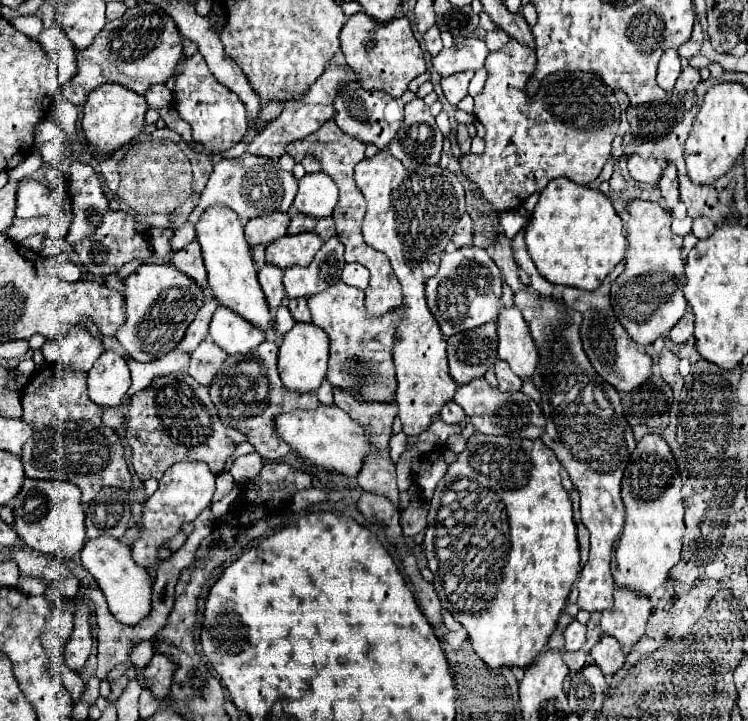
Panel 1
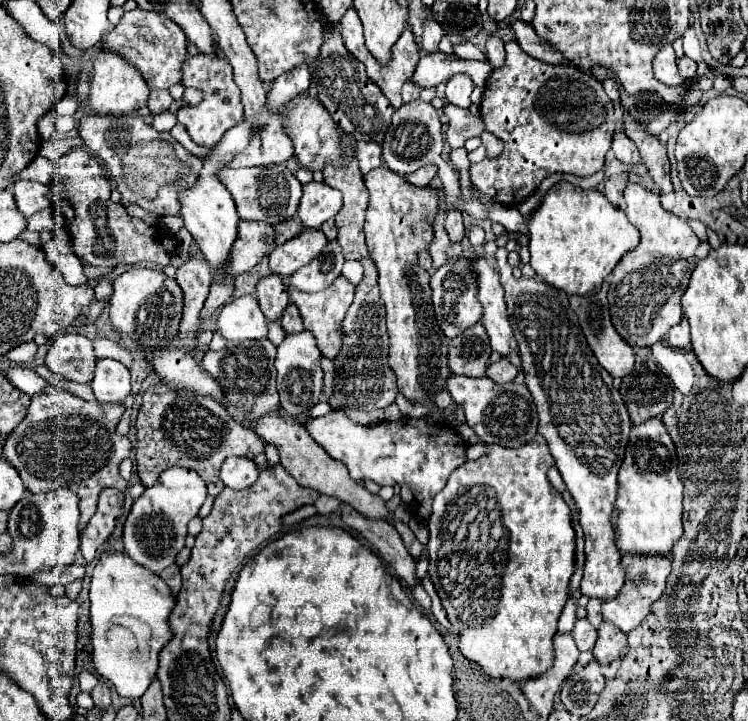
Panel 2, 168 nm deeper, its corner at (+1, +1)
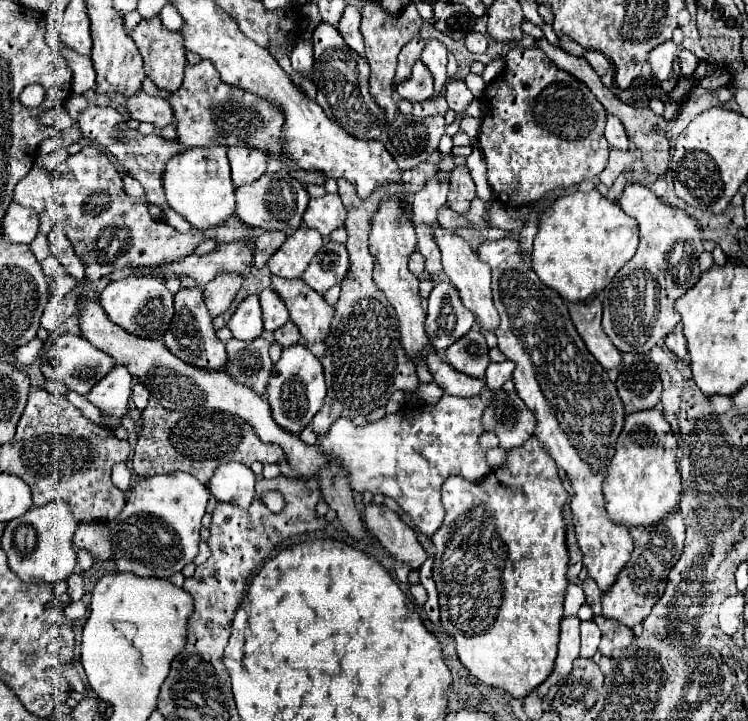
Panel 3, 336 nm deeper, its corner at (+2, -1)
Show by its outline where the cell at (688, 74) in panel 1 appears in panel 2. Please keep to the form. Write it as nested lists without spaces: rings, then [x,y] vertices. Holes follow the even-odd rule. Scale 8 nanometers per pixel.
[[[682,57],[682,59],[678,59],[678,69],[680,69],[680,75],[684,77],[684,79],[692,79],[692,77],[696,77],[696,61],[692,61],[690,57]]]

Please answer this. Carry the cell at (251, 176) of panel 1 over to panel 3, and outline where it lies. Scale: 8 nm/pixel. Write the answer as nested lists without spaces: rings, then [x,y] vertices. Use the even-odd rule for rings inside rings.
[[[263,173],[255,183],[247,183],[235,189],[237,195],[237,217],[247,227],[259,227],[265,231],[295,231],[301,227],[301,217],[305,213],[309,193],[305,185],[287,173],[287,177]]]

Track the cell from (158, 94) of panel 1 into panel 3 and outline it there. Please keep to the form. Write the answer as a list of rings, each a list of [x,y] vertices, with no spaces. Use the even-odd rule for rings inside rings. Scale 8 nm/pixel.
[[[147,93],[133,95],[127,99],[127,111],[131,119],[137,121],[149,121],[157,129],[163,129],[167,123],[173,121],[173,111],[167,99],[163,97],[151,97]]]

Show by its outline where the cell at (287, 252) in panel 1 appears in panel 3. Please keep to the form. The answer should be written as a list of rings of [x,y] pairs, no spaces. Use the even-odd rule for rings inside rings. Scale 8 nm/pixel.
[[[299,229],[287,237],[283,247],[269,259],[269,269],[273,275],[295,279],[301,277],[309,267],[315,253],[323,247],[323,237],[315,229]]]

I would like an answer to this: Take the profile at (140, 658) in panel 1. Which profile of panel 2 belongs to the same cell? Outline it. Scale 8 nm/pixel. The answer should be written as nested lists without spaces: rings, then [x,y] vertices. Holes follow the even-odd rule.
[[[104,553],[90,581],[90,625],[92,661],[96,673],[108,681],[120,697],[140,699],[158,671],[158,653],[174,631],[168,617],[176,597],[168,585],[148,569],[136,565],[128,555]]]

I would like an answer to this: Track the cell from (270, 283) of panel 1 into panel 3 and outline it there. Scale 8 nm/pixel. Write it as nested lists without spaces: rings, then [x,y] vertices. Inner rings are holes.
[[[263,289],[259,293],[259,299],[261,299],[261,309],[263,309],[265,331],[279,329],[289,319],[289,311],[285,303],[279,299],[279,295],[273,289]]]

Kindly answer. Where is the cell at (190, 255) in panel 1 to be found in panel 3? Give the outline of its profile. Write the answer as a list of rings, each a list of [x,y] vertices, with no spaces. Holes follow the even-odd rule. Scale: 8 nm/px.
[[[199,287],[193,289],[179,289],[175,293],[175,317],[165,333],[163,341],[171,353],[175,353],[185,363],[193,363],[195,367],[205,369],[221,369],[225,365],[225,345],[215,337],[215,329],[211,323],[211,315],[203,303],[203,295]]]

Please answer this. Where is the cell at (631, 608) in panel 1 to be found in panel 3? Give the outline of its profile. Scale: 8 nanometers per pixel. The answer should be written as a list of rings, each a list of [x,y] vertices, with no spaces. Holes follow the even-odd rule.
[[[681,511],[673,515],[673,519],[665,519],[661,527],[653,527],[653,531],[631,531],[633,537],[633,555],[629,563],[619,573],[615,585],[601,595],[603,615],[609,619],[617,619],[619,623],[633,629],[635,625],[643,623],[643,619],[651,613],[651,607],[657,603],[657,599],[663,595],[667,575],[671,567],[677,563],[681,551],[683,551],[683,539],[685,539],[685,525]]]

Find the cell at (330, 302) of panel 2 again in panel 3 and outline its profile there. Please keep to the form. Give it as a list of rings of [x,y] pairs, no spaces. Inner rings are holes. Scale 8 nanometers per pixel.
[[[271,277],[271,289],[277,291],[289,309],[291,321],[299,327],[307,345],[325,341],[329,335],[335,307],[329,305],[321,293],[305,287],[301,279]]]

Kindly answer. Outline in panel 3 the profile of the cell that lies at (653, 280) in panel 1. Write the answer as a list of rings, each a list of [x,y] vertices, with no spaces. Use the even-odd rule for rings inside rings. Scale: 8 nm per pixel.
[[[627,185],[619,205],[627,215],[637,219],[641,241],[633,259],[619,269],[599,295],[603,303],[603,331],[623,353],[649,353],[651,347],[659,345],[675,329],[679,323],[675,301],[701,275],[697,263],[697,255],[703,253],[701,231],[685,211],[663,205],[643,185]]]

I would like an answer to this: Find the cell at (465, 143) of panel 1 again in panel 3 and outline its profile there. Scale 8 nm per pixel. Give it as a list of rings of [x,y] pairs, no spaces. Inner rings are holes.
[[[463,117],[463,121],[461,121],[461,131],[463,133],[467,133],[469,135],[469,139],[471,141],[477,141],[477,133],[479,133],[479,125],[481,125],[481,119],[477,119],[477,117]]]

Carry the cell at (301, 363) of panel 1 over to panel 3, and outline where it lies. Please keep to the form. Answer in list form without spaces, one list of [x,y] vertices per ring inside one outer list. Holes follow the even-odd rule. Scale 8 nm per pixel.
[[[301,343],[293,347],[285,347],[281,353],[281,359],[275,363],[277,377],[269,379],[267,387],[267,401],[273,411],[273,419],[287,431],[299,433],[313,415],[321,409],[321,403],[325,399],[325,375],[323,375],[323,365],[317,361],[317,357]]]

